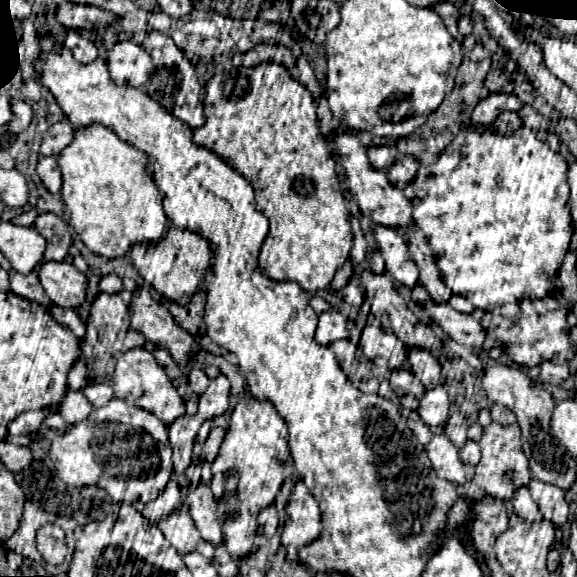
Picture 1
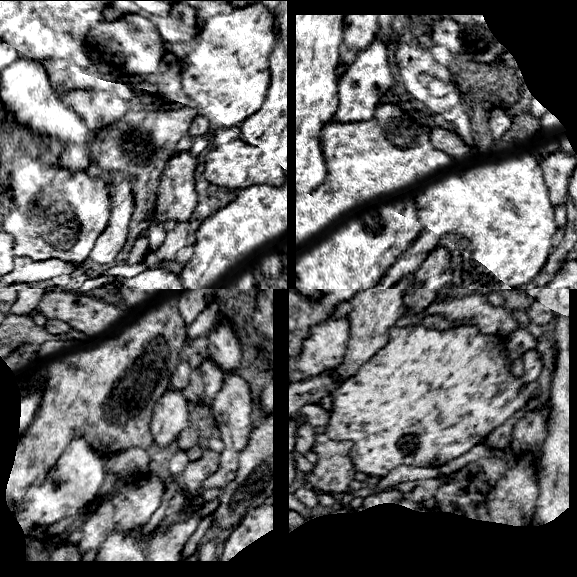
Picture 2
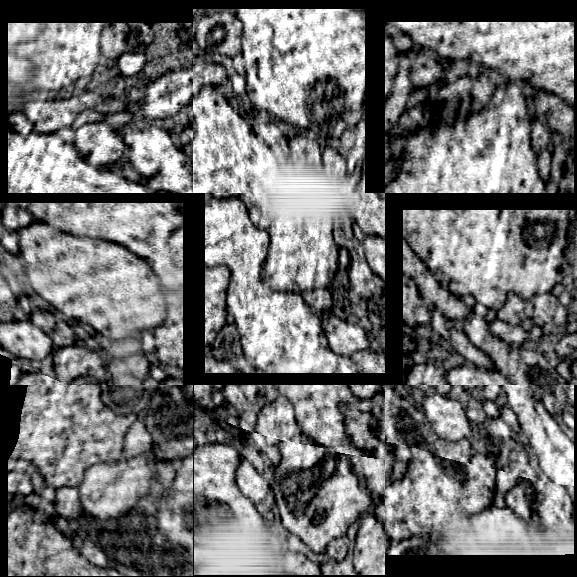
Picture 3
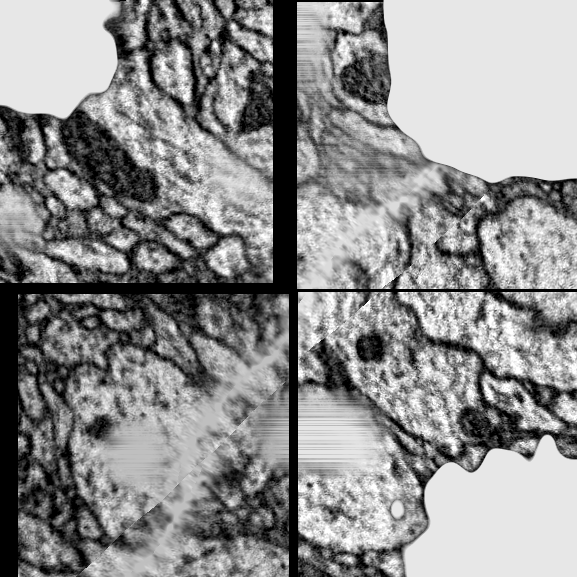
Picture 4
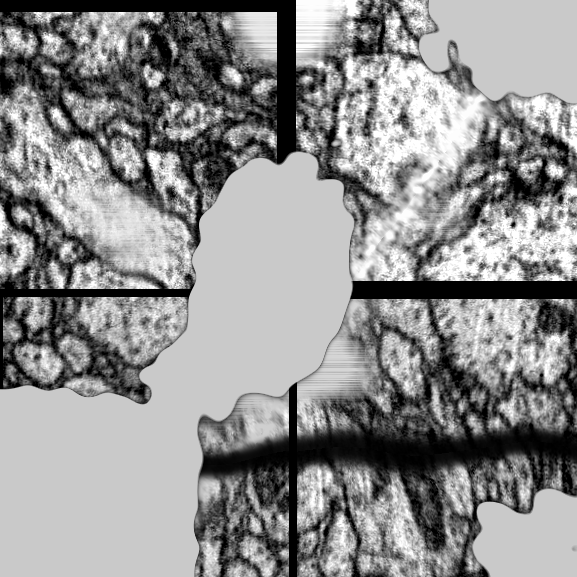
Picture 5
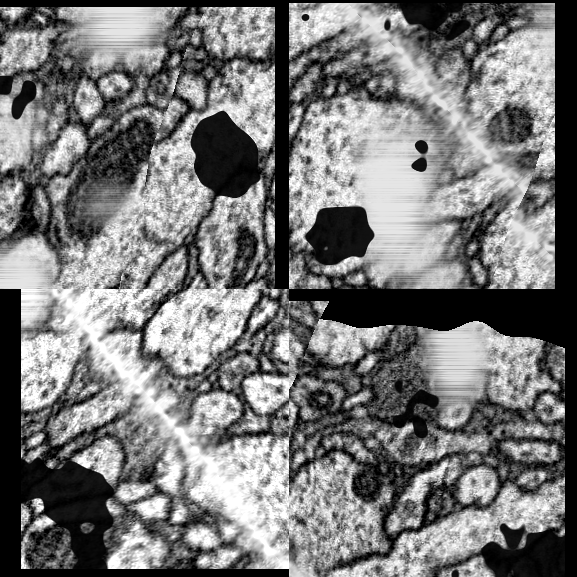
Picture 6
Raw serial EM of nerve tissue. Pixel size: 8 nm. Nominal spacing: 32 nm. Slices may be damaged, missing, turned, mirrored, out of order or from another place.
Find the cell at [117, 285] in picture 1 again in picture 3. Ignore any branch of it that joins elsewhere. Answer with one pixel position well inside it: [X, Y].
[137, 364]

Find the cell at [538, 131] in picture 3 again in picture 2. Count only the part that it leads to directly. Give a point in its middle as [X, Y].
[500, 438]

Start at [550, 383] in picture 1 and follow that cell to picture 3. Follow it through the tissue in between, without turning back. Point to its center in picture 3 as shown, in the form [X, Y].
[571, 342]

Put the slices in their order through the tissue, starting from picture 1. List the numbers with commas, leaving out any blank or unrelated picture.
1, 6, 4, 2, 5, 3

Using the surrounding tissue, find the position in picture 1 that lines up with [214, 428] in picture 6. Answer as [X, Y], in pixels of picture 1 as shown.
[62, 304]

